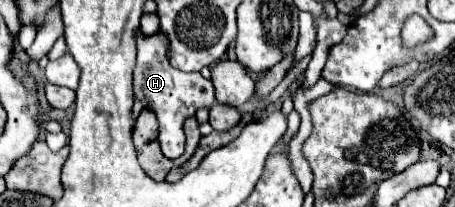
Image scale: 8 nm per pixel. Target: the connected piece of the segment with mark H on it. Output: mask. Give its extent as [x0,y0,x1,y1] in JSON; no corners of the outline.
[134,31,214,159]

